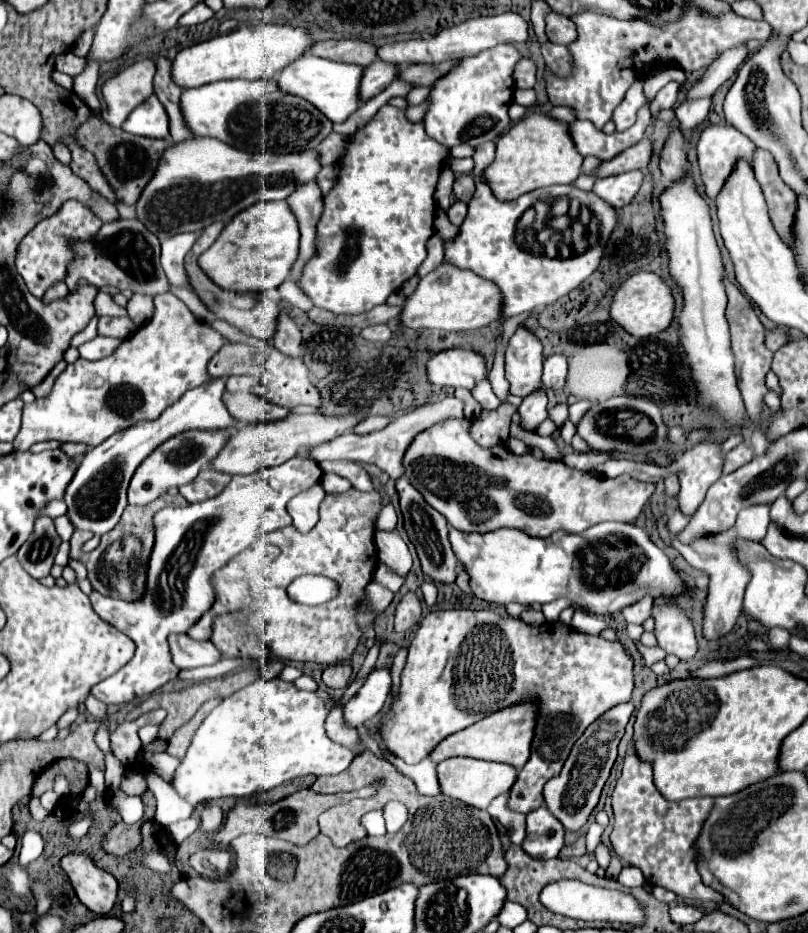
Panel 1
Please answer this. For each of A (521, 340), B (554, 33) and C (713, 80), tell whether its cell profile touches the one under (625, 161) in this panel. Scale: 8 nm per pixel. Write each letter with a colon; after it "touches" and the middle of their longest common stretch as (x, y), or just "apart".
A: apart
B: apart
C: apart

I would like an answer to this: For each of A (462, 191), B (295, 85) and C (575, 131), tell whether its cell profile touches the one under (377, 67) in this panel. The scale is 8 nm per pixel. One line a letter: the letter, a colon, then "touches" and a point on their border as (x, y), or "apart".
A: apart
B: touches (359, 85)
C: apart

